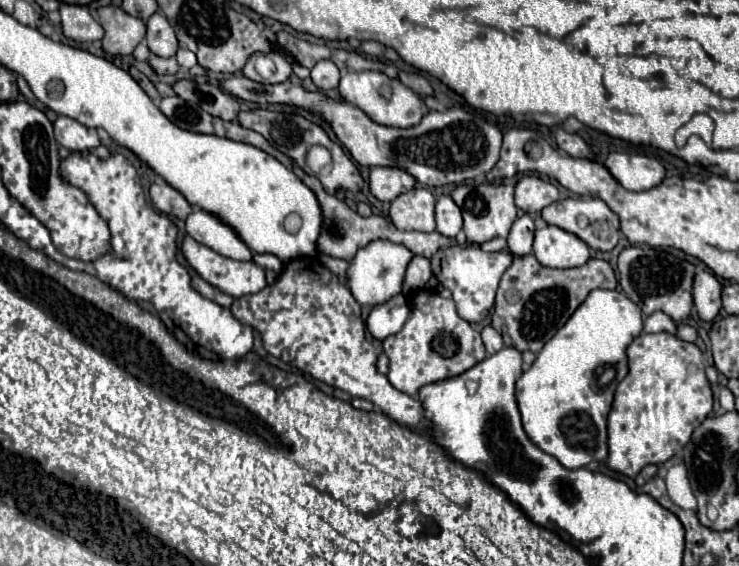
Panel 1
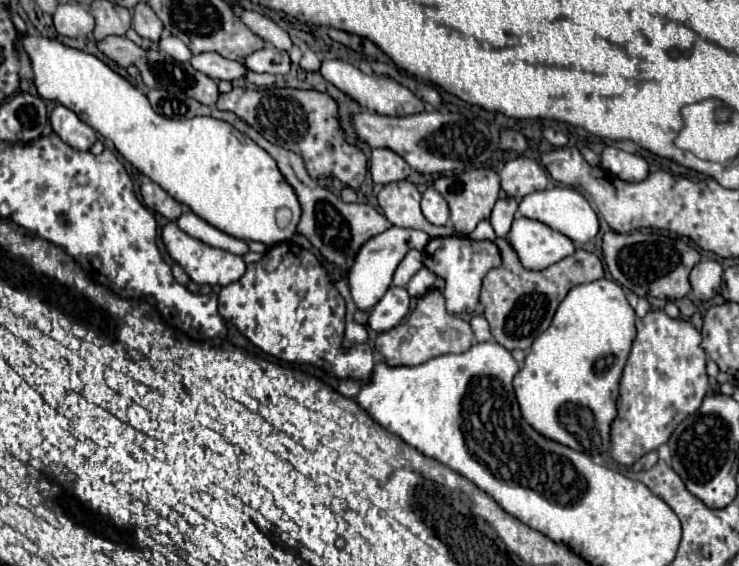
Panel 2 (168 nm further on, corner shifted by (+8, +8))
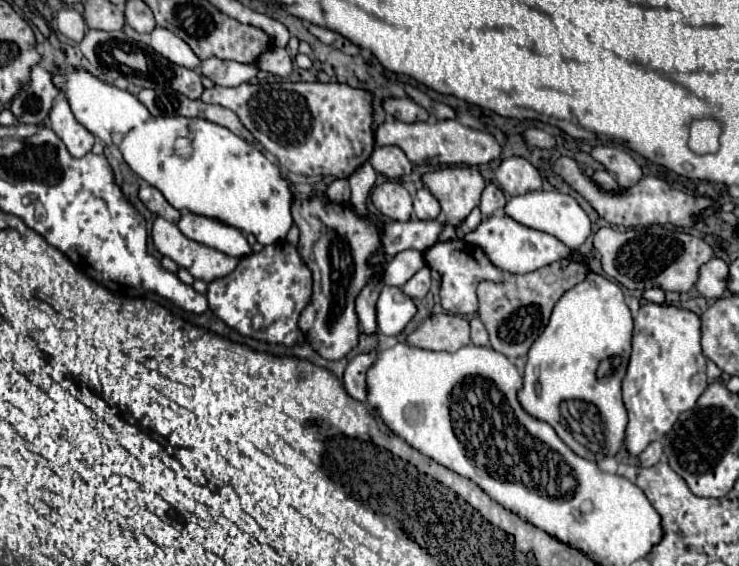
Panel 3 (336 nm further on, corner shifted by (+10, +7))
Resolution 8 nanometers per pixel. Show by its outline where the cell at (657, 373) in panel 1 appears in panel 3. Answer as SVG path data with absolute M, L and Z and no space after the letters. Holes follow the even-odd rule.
M646 303L634 317L632 355L622 381L628 409L626 449L640 455L652 441L662 439L682 411L694 407L706 389L706 357L700 347L700 317L674 305Z

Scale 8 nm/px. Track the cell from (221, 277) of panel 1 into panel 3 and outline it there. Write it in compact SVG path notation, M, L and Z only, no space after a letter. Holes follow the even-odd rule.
M158 217L152 225L152 241L162 255L188 269L194 279L202 279L206 283L216 277L226 277L238 265L236 257L188 239L176 223L162 217Z

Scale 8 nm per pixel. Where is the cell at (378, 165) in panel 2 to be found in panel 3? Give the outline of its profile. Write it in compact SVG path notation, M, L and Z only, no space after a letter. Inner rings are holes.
M376 147L370 155L370 163L378 173L390 179L400 179L412 171L412 163L400 147Z

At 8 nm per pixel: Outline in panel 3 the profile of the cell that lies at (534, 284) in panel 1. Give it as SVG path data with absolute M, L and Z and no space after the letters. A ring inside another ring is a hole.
M562 259L532 273L510 275L504 283L482 281L478 285L478 301L480 301L478 317L486 325L486 331L490 335L490 345L510 359L526 357L530 345L544 331L556 301L576 283L584 281L586 273L588 265L576 259Z

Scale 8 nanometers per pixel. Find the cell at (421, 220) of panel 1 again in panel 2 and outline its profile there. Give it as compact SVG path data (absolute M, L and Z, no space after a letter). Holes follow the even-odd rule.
M400 180L400 182L386 184L380 190L378 204L384 210L384 216L398 228L424 230L430 238L452 234L450 226L434 226L422 216L420 198L422 198L422 194L418 192L418 188L412 182Z

